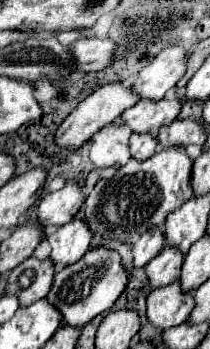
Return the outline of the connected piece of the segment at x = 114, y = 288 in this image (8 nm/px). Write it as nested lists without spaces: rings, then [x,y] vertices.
[[[93,247],[79,261],[55,273],[55,281],[47,295],[47,301],[55,303],[59,311],[63,311],[65,323],[73,327],[83,327],[99,313],[109,311],[113,303],[119,299],[119,295],[125,291],[127,283],[129,271],[121,265],[121,255],[107,247]]]

